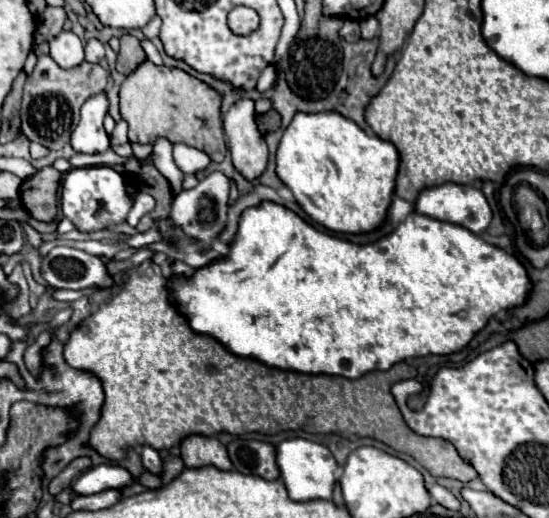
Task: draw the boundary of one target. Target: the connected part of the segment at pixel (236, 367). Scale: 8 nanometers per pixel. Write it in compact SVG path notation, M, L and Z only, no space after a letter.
M145 261L109 305L103 305L99 311L91 313L83 321L83 325L79 325L71 333L65 345L65 359L69 365L77 369L87 369L103 381L103 417L91 431L91 445L107 459L125 459L127 449L137 445L149 445L157 451L171 449L191 435L211 437L221 431L231 435L275 433L281 425L287 429L299 429L307 425L309 431L335 433L351 441L359 437L379 439L395 451L407 453L417 459L433 477L451 477L463 483L479 479L477 471L457 453L453 443L435 437L421 437L407 427L391 393L391 385L403 379L415 379L415 367L401 361L389 371L371 371L361 379L345 379L331 375L303 375L297 371L281 371L267 367L265 363L251 357L237 357L211 335L195 333L189 327L187 317L177 309L173 301L169 279L153 261Z

